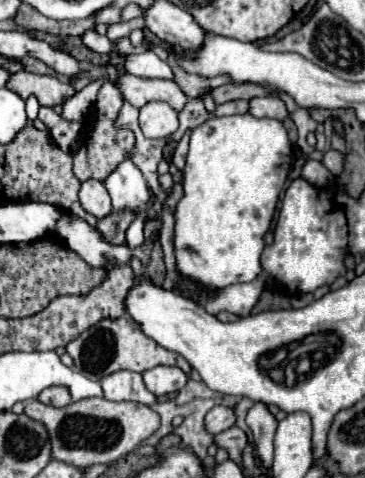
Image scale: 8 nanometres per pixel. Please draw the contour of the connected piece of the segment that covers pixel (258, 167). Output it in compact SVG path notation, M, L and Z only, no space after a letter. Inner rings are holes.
M210 116L190 136L190 152L184 168L184 198L178 202L174 218L174 248L178 272L206 286L230 286L234 282L252 282L260 272L260 254L264 250L264 234L270 228L278 194L284 188L288 170L292 168L292 144L280 120L242 116ZM190 250L204 262L192 262Z

